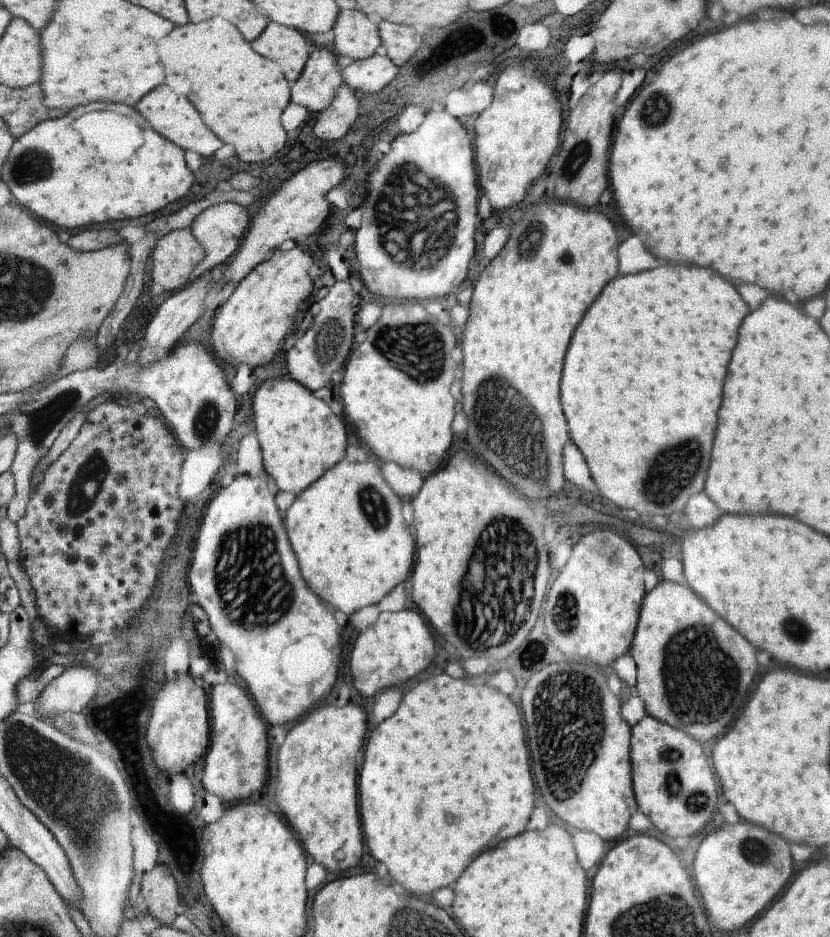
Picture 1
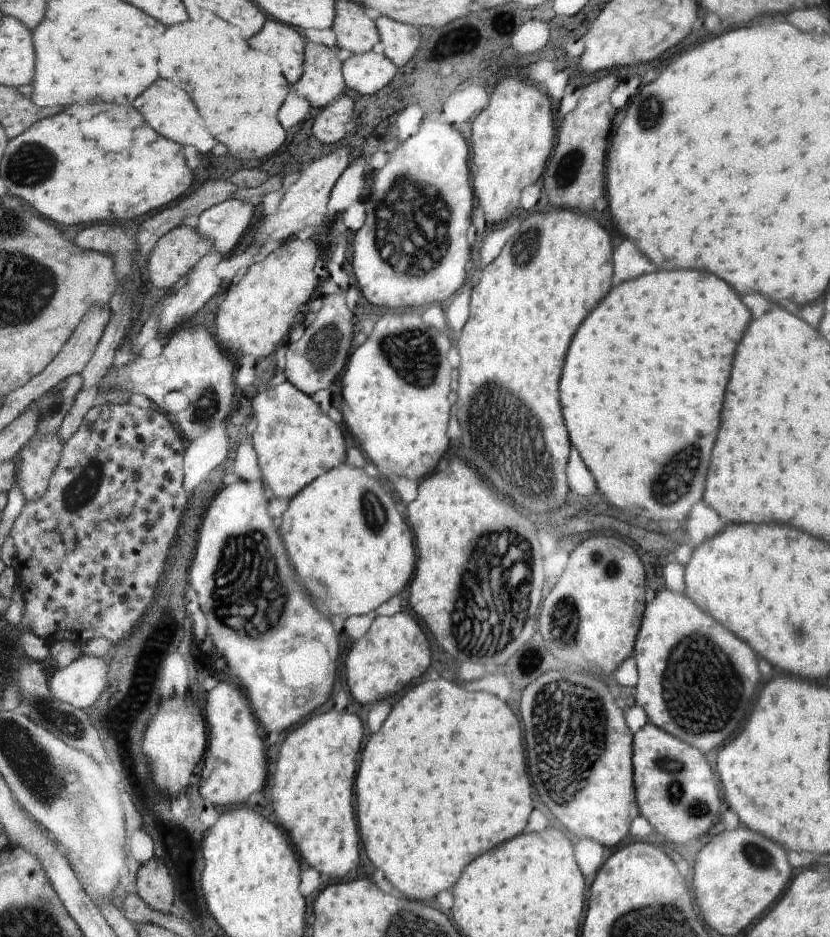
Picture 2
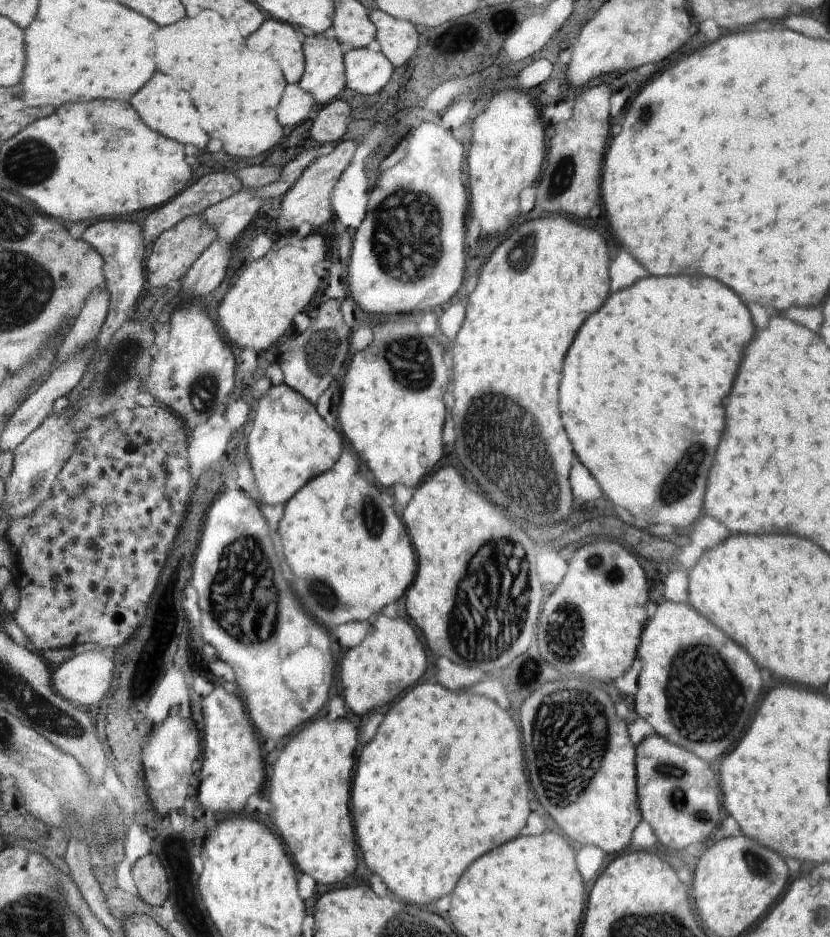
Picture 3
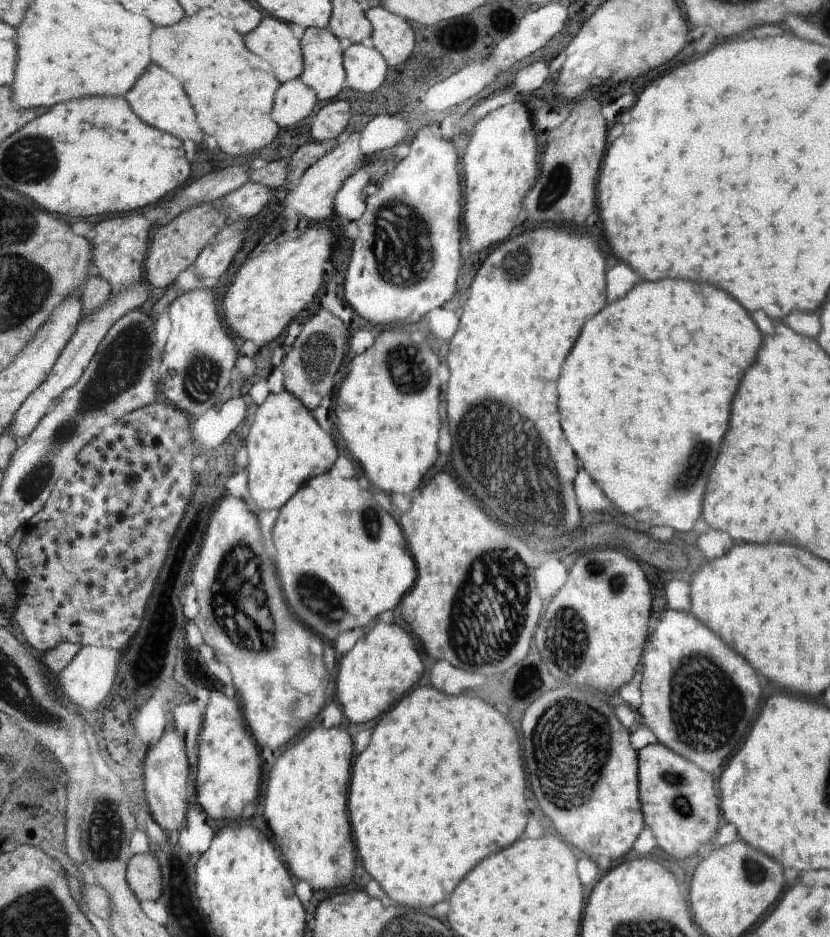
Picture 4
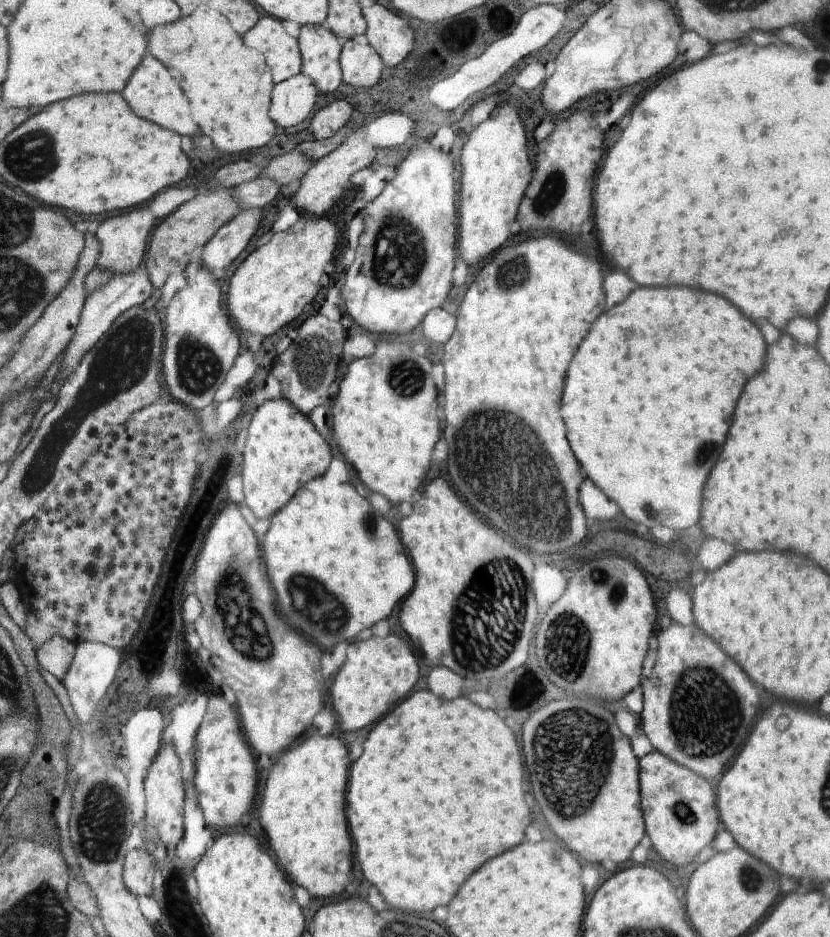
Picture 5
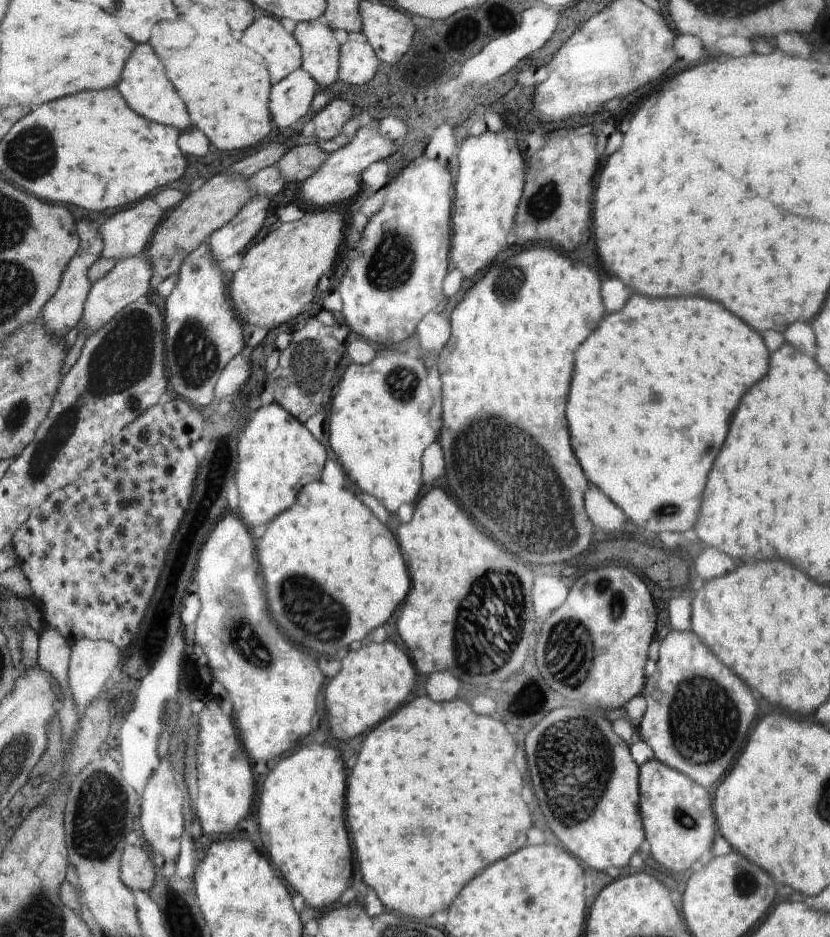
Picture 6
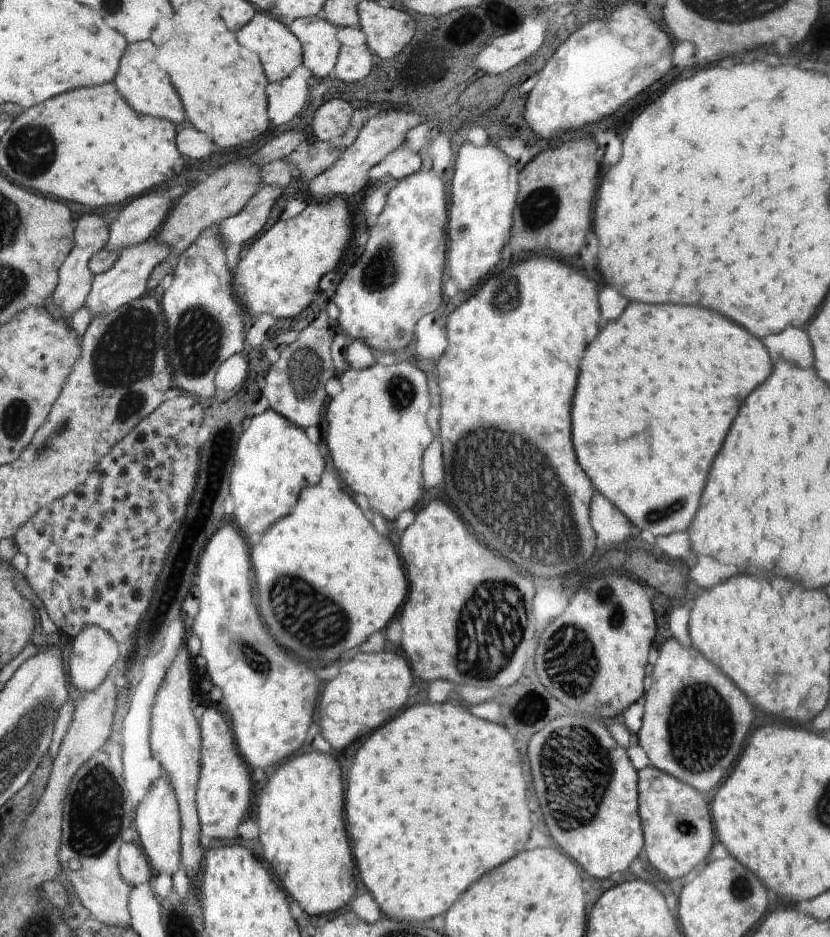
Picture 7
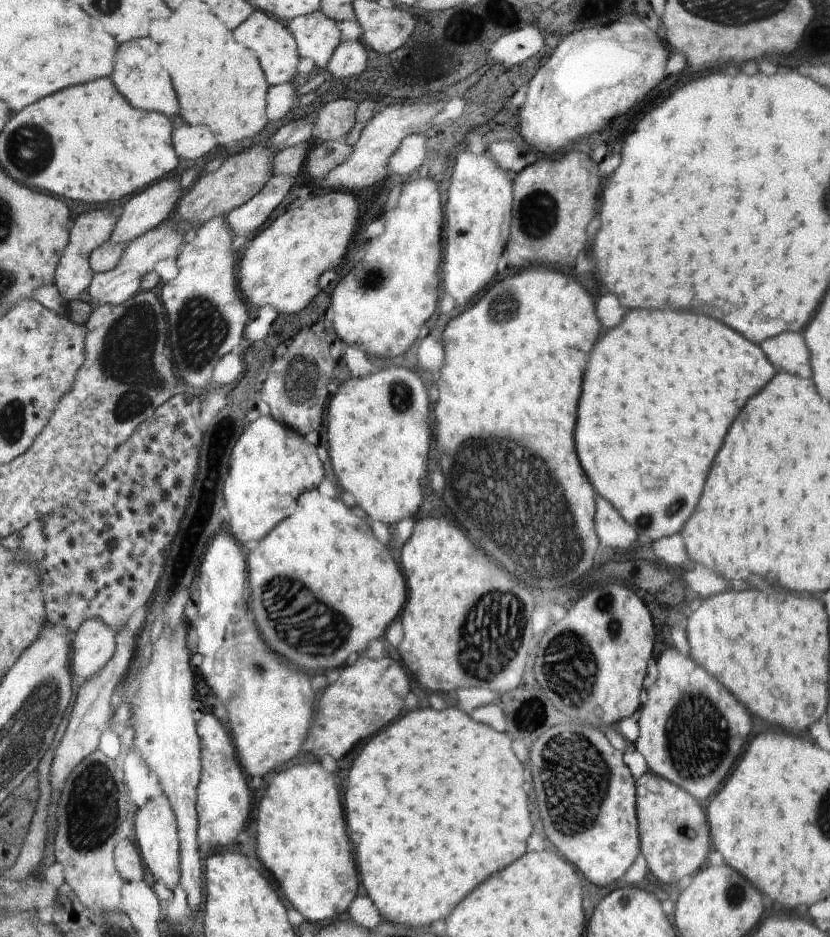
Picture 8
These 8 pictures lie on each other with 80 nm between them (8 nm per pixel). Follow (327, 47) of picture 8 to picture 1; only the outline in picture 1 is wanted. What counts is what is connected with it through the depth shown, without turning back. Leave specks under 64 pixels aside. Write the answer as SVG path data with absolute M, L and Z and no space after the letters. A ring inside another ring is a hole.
M316 45L309 54L300 78L291 84L291 100L309 111L322 112L330 106L343 84L336 54L326 47Z

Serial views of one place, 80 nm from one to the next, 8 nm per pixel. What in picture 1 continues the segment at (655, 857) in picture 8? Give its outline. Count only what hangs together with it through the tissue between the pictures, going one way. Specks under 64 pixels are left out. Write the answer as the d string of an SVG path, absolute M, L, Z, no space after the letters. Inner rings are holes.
M653 716L644 717L631 728L631 777L638 811L648 816L653 826L666 836L692 838L716 814L719 784L716 784L702 745L684 731Z

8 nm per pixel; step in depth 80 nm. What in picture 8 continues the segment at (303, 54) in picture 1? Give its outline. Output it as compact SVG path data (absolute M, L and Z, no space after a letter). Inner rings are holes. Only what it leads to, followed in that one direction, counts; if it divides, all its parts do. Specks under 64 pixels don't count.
M255 10L232 31L232 35L238 44L244 45L256 53L268 85L281 85L297 81L299 75L296 72L296 65L300 58L297 44L287 27L278 20L270 18L264 11Z

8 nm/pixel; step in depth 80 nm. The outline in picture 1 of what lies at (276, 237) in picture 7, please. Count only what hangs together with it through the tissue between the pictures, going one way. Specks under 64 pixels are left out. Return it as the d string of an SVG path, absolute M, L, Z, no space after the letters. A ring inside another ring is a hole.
M297 245L283 253L276 250L271 258L257 264L216 311L211 345L216 356L235 368L240 364L250 364L252 368L269 364L290 334L298 304L314 290L308 273L312 262L312 255Z

